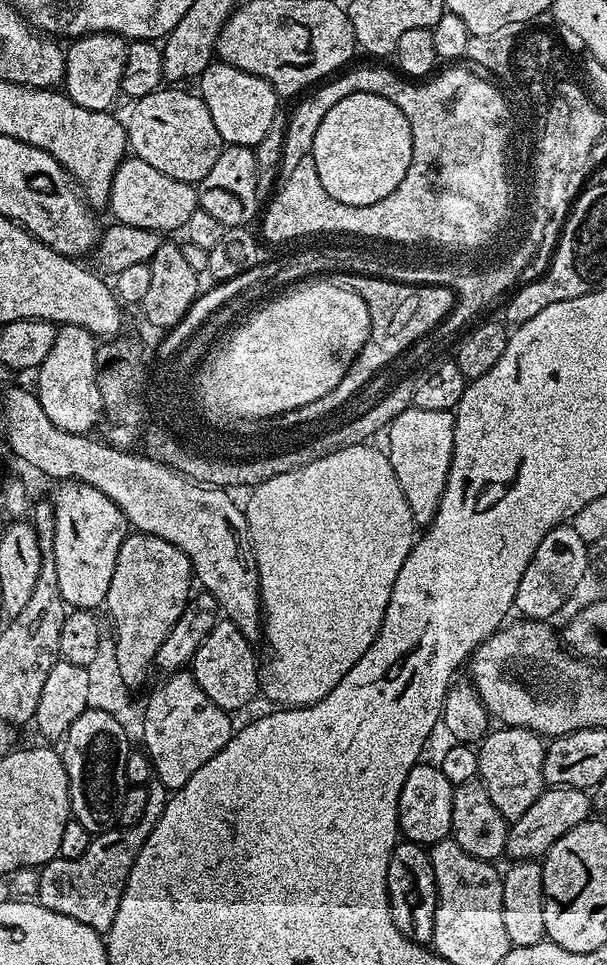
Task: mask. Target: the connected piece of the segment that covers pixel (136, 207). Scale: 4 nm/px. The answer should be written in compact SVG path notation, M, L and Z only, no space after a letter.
M126 158L114 174L107 207L112 208L113 214L116 215L113 217L119 223L142 226L146 230L161 234L179 233L184 224L190 222L190 214L194 214L198 207L197 189L186 182L178 182L178 178L162 174L162 170L154 170L150 162Z

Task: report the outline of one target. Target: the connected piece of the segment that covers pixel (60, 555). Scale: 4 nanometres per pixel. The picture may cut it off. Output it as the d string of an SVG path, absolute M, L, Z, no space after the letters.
M66 480L53 488L56 489L50 493L50 499L56 519L54 550L58 588L62 590L62 598L69 609L99 609L102 604L101 589L80 588L80 583L91 576L100 582L110 579L118 550L128 537L129 522L122 510L118 510L118 506L110 502L102 490L94 490L94 486L80 484L77 480Z

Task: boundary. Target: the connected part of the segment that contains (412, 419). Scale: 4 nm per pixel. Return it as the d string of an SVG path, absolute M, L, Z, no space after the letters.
M404 406L388 424L388 448L386 455L394 470L394 478L398 478L398 486L402 486L402 495L406 498L406 506L410 506L410 514L418 526L432 523L438 514L438 502L442 502L442 490L446 490L446 482L450 474L450 462L454 452L454 426L456 418L446 410L422 410Z

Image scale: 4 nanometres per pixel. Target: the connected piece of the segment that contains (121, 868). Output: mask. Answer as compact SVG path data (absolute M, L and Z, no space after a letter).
M153 778L148 781L146 787L148 790L146 794L146 814L142 814L142 818L138 818L138 822L134 826L93 835L90 846L86 846L86 851L79 858L57 858L39 869L40 881L36 884L35 896L39 904L46 906L46 910L66 914L66 918L74 918L74 922L82 922L98 933L107 934L114 922L114 914L118 914L118 902L122 902L126 878L146 842L146 838L150 838L158 818L162 818L162 814L168 805L170 792L169 789L162 786L160 780Z

